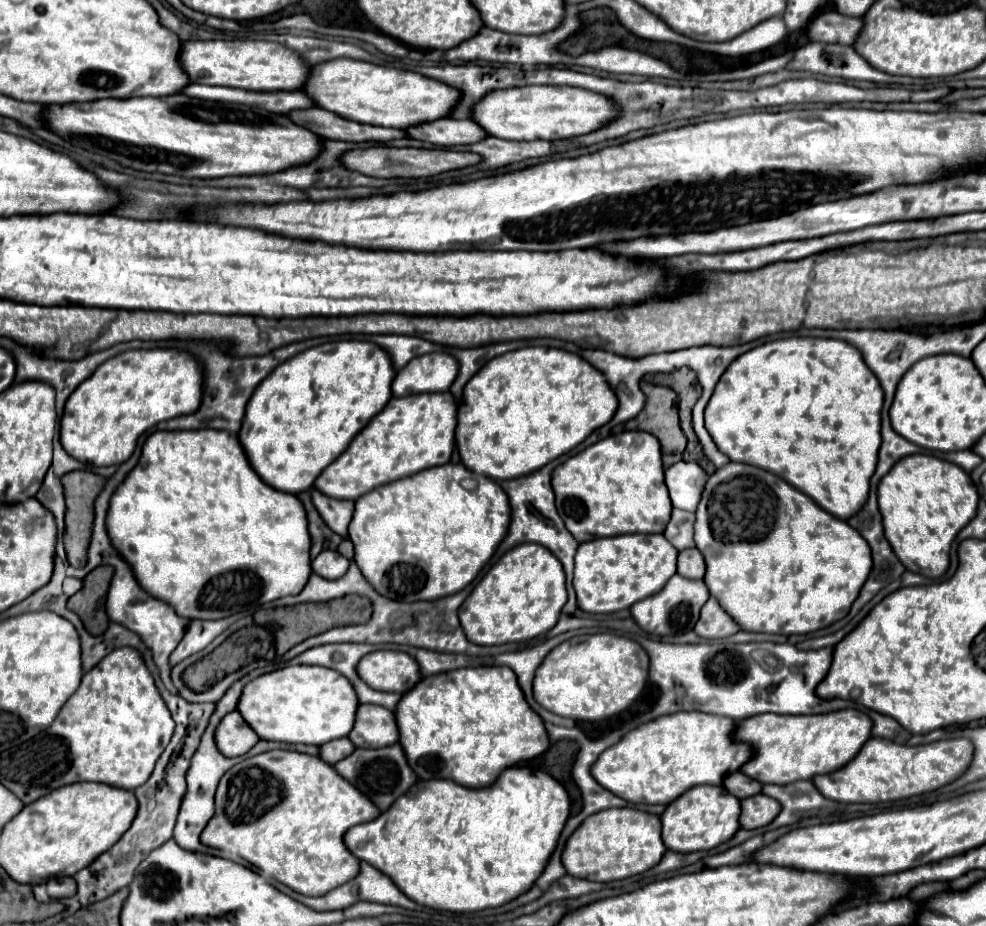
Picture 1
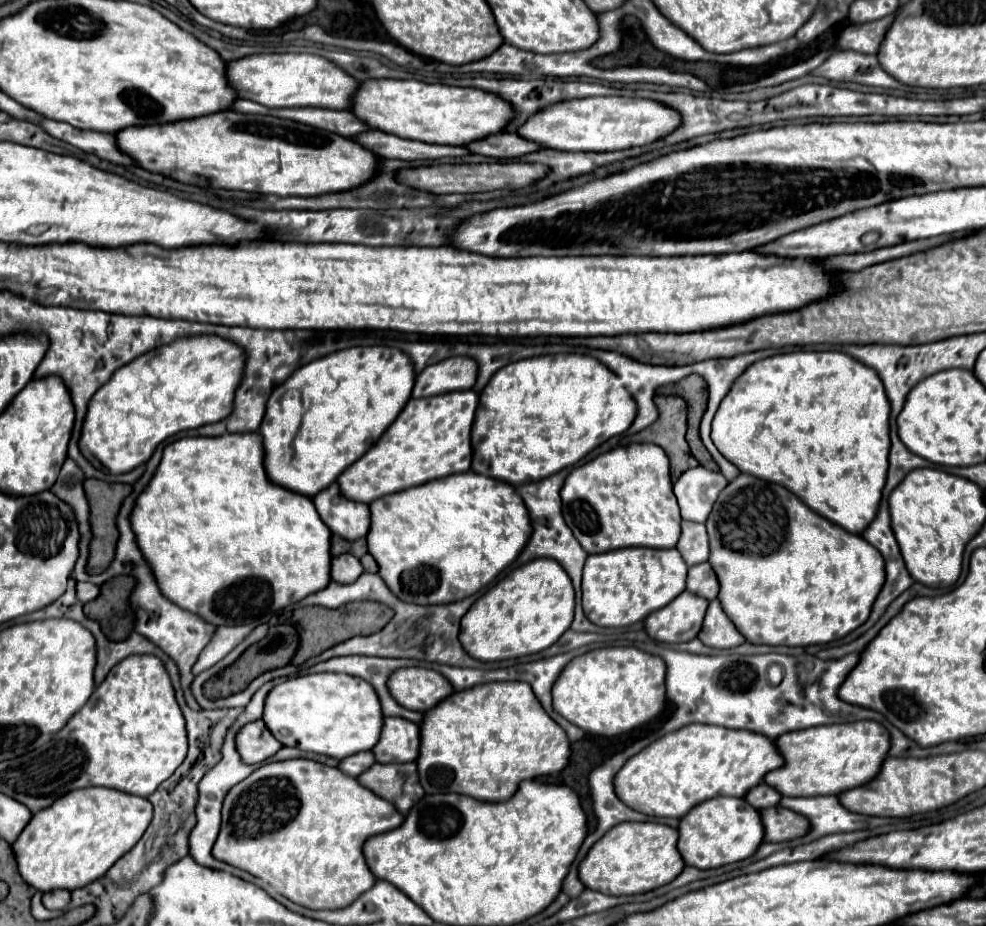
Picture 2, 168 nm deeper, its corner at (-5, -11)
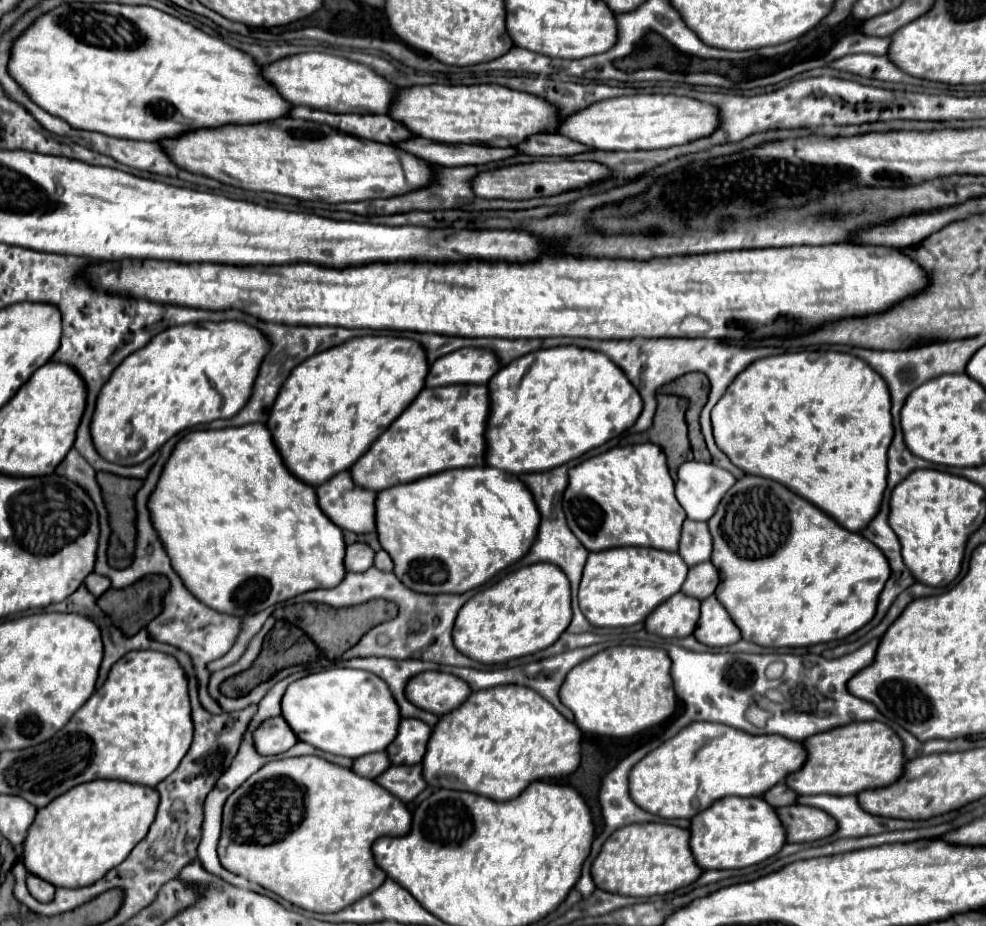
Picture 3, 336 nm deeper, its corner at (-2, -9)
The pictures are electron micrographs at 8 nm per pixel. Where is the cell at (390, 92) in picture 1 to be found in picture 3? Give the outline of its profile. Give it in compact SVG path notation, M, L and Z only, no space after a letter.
M416 85L400 89L390 117L404 123L414 135L446 143L480 143L516 147L538 133L556 133L560 117L556 105L538 95L504 85Z

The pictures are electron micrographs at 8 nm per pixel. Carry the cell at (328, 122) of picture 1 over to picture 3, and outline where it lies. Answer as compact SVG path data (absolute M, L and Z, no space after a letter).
M414 137L408 141L398 143L400 149L442 167L458 167L458 165L486 165L492 161L502 161L518 155L516 147L496 149L486 145L446 145L436 143L424 137Z

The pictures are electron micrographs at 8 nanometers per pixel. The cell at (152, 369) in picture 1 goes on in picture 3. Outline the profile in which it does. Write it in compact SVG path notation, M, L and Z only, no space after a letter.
M200 321L196 325L174 325L164 333L158 333L146 347L126 357L102 387L92 417L92 439L96 451L112 463L138 465L176 433L194 425L234 417L248 403L258 369L268 351L268 337L244 321Z

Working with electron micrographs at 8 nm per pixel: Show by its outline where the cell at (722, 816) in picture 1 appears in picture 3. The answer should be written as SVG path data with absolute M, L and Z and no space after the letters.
M726 797L716 801L708 811L698 813L692 819L692 853L696 863L702 869L742 869L750 865L758 865L772 855L776 855L786 845L786 829L772 805L768 805L762 797Z

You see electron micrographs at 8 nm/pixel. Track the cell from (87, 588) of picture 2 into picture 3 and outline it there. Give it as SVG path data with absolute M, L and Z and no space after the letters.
M90 573L84 583L90 589L90 593L94 593L96 597L100 597L106 589L110 589L110 579L104 575L98 575L98 573Z

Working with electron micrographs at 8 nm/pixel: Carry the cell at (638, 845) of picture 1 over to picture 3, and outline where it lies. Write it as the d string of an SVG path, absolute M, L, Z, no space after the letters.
M638 823L618 829L618 833L610 835L592 865L592 877L598 889L630 897L672 893L694 883L702 873L704 869L698 867L690 849L690 831L668 823Z

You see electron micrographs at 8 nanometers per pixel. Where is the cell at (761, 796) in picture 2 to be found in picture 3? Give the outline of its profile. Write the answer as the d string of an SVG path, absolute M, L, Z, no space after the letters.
M778 783L768 793L764 793L764 799L770 801L770 805L774 805L778 809L778 807L794 805L798 799L798 793L794 793L786 783Z

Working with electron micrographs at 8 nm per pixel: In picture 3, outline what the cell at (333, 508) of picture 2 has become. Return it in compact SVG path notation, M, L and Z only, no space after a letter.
M350 471L334 475L318 489L320 509L342 529L370 533L376 529L376 493L354 485Z

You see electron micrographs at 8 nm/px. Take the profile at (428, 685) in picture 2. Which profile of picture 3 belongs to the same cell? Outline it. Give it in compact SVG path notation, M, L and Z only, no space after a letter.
M440 671L420 673L406 685L406 695L410 701L434 715L446 715L452 709L460 707L470 693L472 689L466 681Z

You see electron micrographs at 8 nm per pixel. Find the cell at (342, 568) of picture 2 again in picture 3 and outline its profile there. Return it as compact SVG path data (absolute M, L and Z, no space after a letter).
M364 543L348 545L348 549L346 549L346 569L354 571L354 573L366 571L366 569L372 567L374 555L376 553L368 545L364 545Z

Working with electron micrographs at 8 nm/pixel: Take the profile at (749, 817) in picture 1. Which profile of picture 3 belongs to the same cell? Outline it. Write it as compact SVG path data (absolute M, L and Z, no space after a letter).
M790 805L778 809L786 829L790 829L790 843L810 843L830 837L838 831L838 823L826 811L808 805Z

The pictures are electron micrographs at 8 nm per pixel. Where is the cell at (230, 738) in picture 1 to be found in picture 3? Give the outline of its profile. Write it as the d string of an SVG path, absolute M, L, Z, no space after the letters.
M272 717L266 719L256 731L254 731L254 743L258 745L258 753L262 755L278 755L288 751L298 743L298 735L292 731L292 727L286 723L284 717Z

